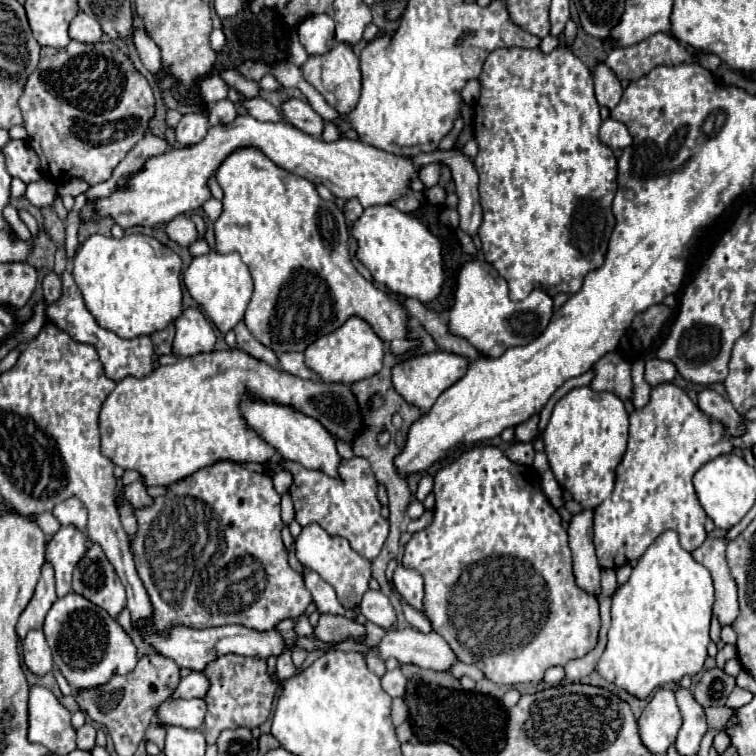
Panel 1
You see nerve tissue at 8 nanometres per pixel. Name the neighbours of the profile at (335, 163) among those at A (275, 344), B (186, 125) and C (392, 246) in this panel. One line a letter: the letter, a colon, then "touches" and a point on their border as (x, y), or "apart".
A: touches (270, 161)
B: touches (199, 141)
C: touches (377, 205)

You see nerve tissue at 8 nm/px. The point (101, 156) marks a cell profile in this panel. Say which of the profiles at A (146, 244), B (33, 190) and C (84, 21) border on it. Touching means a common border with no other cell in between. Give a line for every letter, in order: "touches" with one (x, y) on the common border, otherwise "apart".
A: apart
B: touches (51, 179)
C: touches (85, 43)

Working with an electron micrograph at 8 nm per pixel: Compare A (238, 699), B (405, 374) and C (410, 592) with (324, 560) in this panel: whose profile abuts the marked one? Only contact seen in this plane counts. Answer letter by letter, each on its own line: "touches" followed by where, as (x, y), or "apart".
A: apart
B: apart
C: apart

